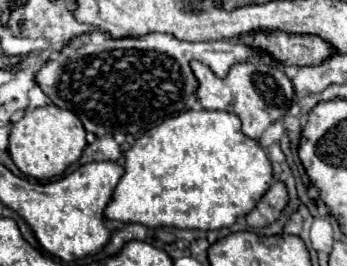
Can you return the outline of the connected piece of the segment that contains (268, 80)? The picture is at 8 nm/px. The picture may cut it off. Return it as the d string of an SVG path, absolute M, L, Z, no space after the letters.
M192 61L192 71L200 83L198 99L204 105L204 109L228 111L238 115L242 119L244 135L252 139L260 139L262 133L272 123L282 121L294 99L292 81L286 77L286 73L282 73L280 69L268 63L240 63L240 67L232 67L232 71L228 73L228 79L216 77L200 61Z

